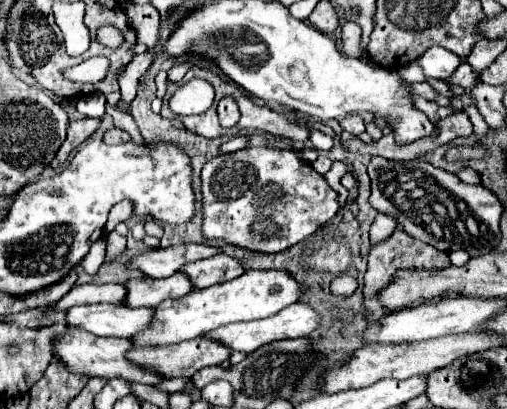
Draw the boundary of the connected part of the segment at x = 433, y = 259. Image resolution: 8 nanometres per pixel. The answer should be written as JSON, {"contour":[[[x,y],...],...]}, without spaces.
{"contour":[[[396,228],[394,234],[386,240],[380,242],[378,246],[372,246],[372,252],[368,256],[368,272],[364,276],[364,310],[366,310],[366,320],[368,322],[378,322],[384,316],[396,312],[396,310],[388,310],[382,306],[380,302],[380,292],[384,288],[388,288],[390,282],[394,282],[394,276],[398,270],[442,270],[450,266],[450,258],[446,252],[436,250],[434,246],[422,244],[414,238],[410,238],[404,230]]]}

